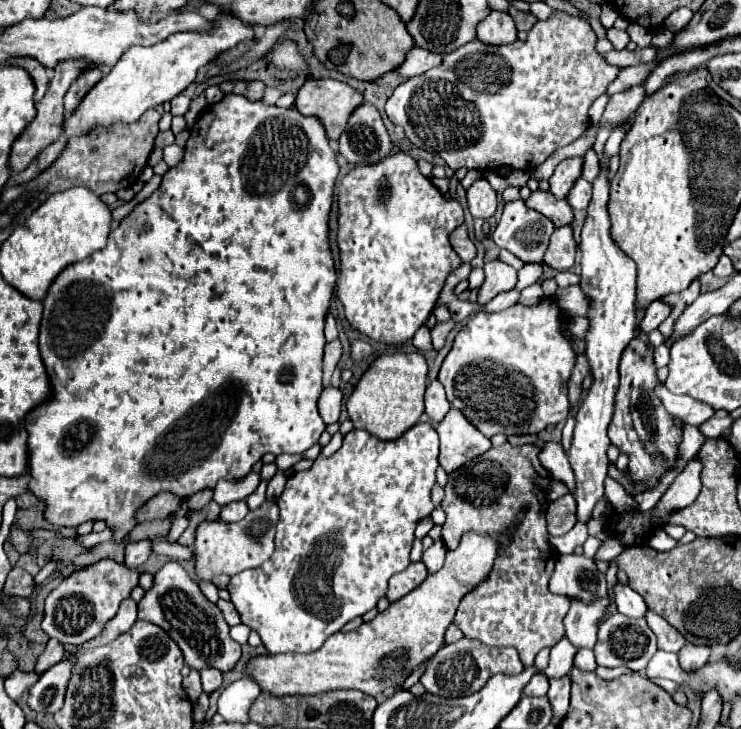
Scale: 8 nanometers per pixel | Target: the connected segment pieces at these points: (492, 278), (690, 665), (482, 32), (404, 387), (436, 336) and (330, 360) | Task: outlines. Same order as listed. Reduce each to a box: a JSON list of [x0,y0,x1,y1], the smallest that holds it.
[[478,260,518,304],[678,644,710,672],[478,12,516,46],[346,352,428,440],[431,320,454,351],[324,340,342,372]]

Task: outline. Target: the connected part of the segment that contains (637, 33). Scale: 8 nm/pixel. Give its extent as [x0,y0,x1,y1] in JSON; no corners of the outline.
[626,24,652,46]

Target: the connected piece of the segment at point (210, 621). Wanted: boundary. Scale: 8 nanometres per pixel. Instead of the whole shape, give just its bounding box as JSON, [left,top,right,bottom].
[138,560,240,672]

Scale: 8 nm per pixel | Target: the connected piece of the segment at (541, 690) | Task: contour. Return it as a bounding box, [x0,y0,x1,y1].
[522,674,548,696]

